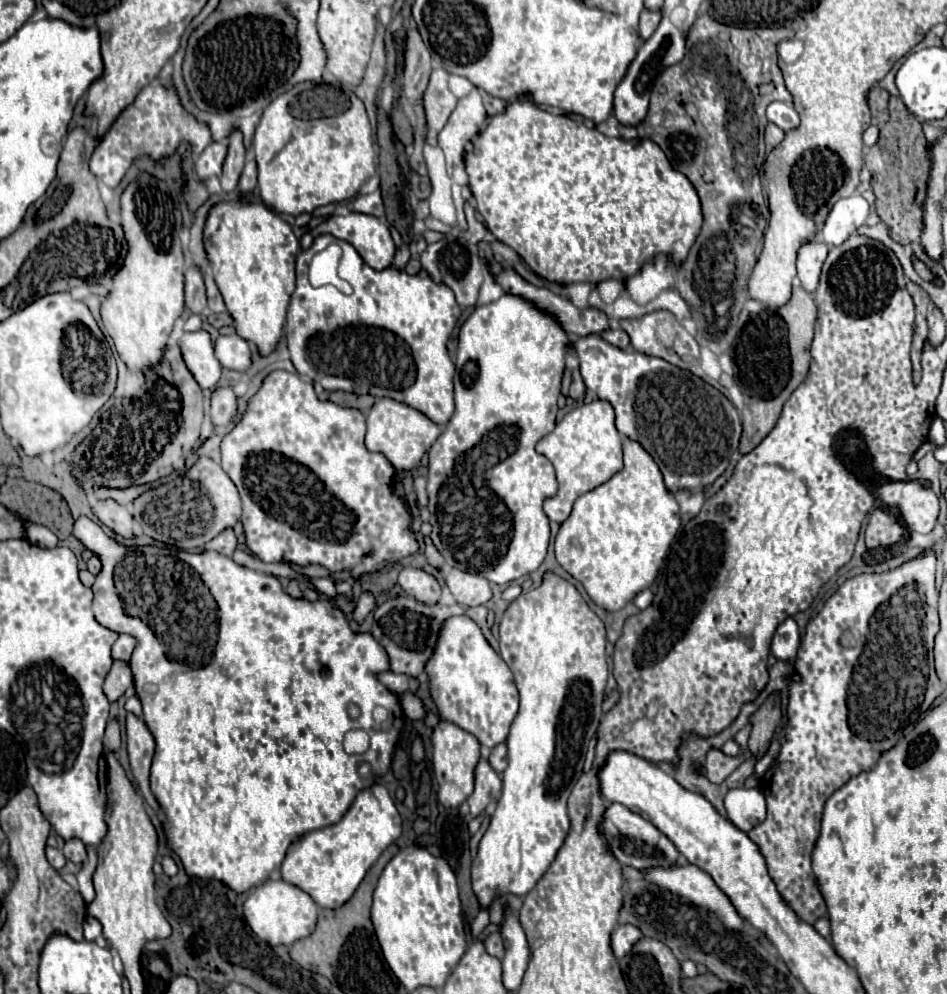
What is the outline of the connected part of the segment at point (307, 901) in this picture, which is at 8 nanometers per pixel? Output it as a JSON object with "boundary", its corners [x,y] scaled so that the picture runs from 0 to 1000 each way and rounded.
{"boundary":[[[281,885],[279,889],[270,891],[264,901],[258,907],[258,924],[266,938],[281,946],[287,952],[300,950],[306,952],[317,944],[323,944],[332,938],[334,924],[336,924],[336,911],[334,907],[319,897],[315,891],[308,891],[300,885]]]}

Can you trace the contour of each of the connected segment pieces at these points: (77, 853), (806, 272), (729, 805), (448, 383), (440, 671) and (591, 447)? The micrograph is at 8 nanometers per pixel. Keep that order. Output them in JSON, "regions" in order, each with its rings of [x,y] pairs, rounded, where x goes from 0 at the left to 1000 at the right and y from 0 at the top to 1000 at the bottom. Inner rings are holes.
{"regions":[[[[82,843],[72,845],[72,847],[68,849],[65,857],[68,857],[68,861],[70,861],[72,865],[76,865],[78,869],[87,869],[87,867],[91,865],[91,853],[89,853],[89,849],[87,849]]],[[[855,243],[855,245],[849,245],[845,252],[843,252],[843,280],[845,280],[845,286],[847,290],[853,294],[853,296],[860,296],[862,294],[862,286],[866,284],[866,270],[870,266],[874,258],[874,247],[870,243]]],[[[775,793],[765,805],[769,825],[784,837],[800,831],[809,821],[807,799],[800,793]]],[[[338,235],[332,239],[327,249],[317,252],[313,262],[313,292],[308,296],[304,322],[302,322],[306,362],[315,372],[315,376],[336,384],[342,392],[348,394],[363,392],[376,396],[416,400],[424,406],[444,412],[458,427],[469,429],[479,414],[477,378],[482,374],[482,368],[473,358],[471,344],[484,320],[486,320],[486,308],[479,302],[479,294],[469,286],[458,286],[450,274],[433,278],[429,274],[420,274],[416,268],[399,274],[389,266],[384,266],[380,256],[367,243],[357,243],[351,235]],[[348,245],[357,245],[361,249],[355,276],[359,282],[372,288],[370,298],[361,296],[353,288],[340,288],[340,290],[327,288],[327,280],[325,280],[327,262],[334,254],[344,252],[344,247]]],[[[475,620],[473,624],[469,624],[465,640],[460,644],[460,652],[452,662],[452,668],[448,670],[448,678],[452,680],[454,700],[460,706],[467,724],[477,726],[488,734],[501,738],[513,753],[522,753],[524,748],[534,746],[539,738],[539,728],[543,726],[547,716],[547,694],[534,666],[520,654],[507,632],[494,620]]],[[[625,402],[623,406],[606,410],[566,447],[566,455],[583,465],[591,489],[589,497],[574,505],[574,515],[581,523],[593,527],[602,519],[610,499],[638,487],[657,471],[657,439],[648,429],[646,408],[640,402]]]]}

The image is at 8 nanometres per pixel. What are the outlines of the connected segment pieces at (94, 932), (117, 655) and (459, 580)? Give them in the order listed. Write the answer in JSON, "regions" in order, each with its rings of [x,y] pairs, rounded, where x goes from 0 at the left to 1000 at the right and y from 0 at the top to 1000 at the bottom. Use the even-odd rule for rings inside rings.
{"regions":[[[[93,924],[91,928],[89,928],[89,944],[91,946],[103,946],[108,942],[108,932],[106,932],[106,928],[101,926],[101,924]]],[[[127,638],[125,644],[120,646],[118,650],[118,662],[120,664],[131,664],[131,666],[137,666],[137,660],[139,660],[139,654],[144,650],[144,644],[135,638]]],[[[484,571],[473,573],[471,577],[471,590],[479,598],[482,606],[488,610],[507,610],[513,608],[520,602],[520,594],[513,581],[496,575],[488,575]]]]}

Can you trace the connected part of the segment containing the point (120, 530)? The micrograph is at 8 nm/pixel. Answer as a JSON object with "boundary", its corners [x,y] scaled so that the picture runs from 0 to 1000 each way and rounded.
{"boundary":[[[118,501],[103,503],[97,509],[97,515],[118,535],[122,535],[122,537],[127,537],[131,541],[137,541],[141,537],[139,535],[139,517],[137,517],[137,513],[133,509],[129,509],[129,507],[125,507],[122,503],[118,503]]]}

